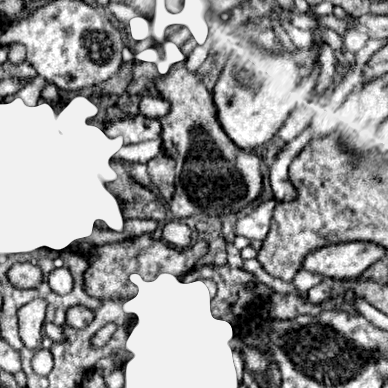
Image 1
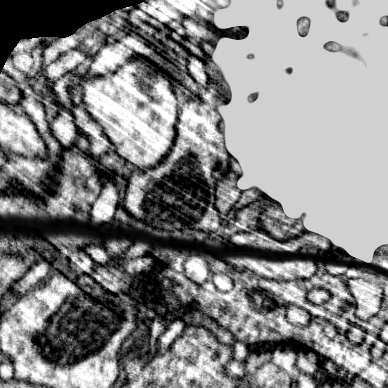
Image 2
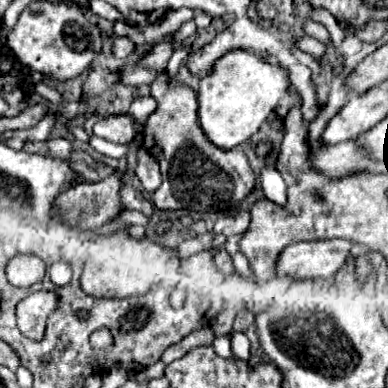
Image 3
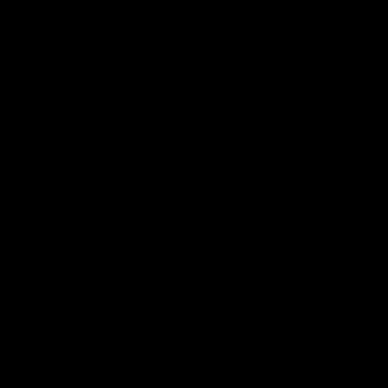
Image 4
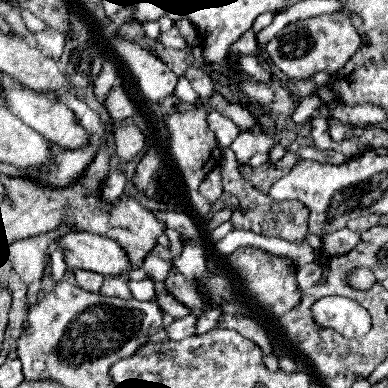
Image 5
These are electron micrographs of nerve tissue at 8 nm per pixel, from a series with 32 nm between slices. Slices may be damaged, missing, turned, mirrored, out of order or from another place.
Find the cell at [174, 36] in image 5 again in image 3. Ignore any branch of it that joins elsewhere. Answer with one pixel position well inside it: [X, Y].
[188, 29]

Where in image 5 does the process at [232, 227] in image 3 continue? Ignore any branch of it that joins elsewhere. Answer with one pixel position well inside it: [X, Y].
[171, 221]

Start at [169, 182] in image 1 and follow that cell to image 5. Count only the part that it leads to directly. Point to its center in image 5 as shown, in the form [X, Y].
[210, 189]

